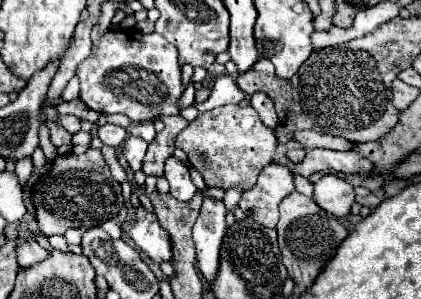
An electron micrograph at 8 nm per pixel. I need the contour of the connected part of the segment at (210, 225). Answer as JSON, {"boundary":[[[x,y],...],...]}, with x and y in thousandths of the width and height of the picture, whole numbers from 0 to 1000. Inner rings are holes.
{"boundary":[[[485,662],[475,722],[461,749],[461,816],[470,843],[470,896],[480,923],[504,943],[518,910],[518,863],[523,863],[523,823],[527,796],[537,783],[537,689],[527,669]]]}

